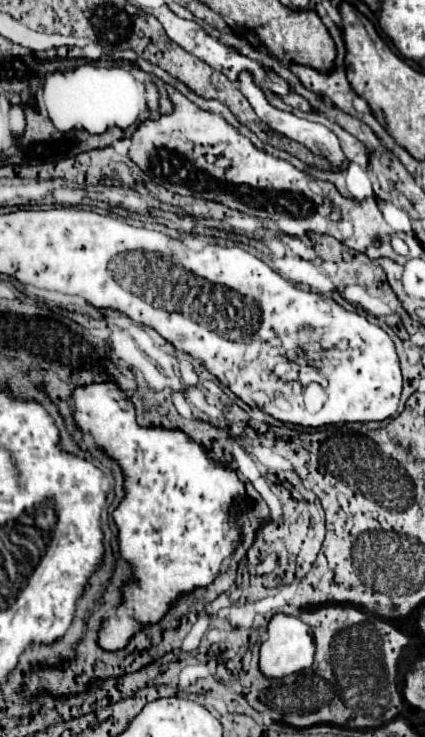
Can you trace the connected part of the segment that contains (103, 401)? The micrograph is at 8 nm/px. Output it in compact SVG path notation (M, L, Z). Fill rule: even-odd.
M87 383L73 391L73 421L83 435L91 435L123 471L125 497L113 511L113 521L119 529L119 553L131 563L131 579L121 587L121 605L115 615L105 619L97 631L97 645L103 651L121 651L131 637L147 625L159 623L181 595L197 587L207 587L221 571L221 563L235 553L235 543L241 539L237 515L251 509L245 483L237 473L213 461L207 449L193 441L181 429L165 429L159 425L139 425L137 409L115 383Z

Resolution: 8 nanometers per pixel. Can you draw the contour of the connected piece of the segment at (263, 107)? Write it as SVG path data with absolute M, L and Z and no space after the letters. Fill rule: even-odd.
M243 73L243 75L239 77L239 89L241 89L241 93L247 97L247 101L251 103L251 107L255 109L257 117L263 119L273 131L277 131L277 133L281 133L281 135L285 135L285 137L289 137L289 139L293 139L293 141L305 145L313 155L321 155L321 157L329 159L333 167L341 167L341 165L343 165L345 155L343 155L343 151L341 151L339 139L335 137L335 133L333 133L331 129L327 129L327 127L321 125L321 123L313 123L313 121L299 119L299 117L295 117L293 113L287 113L287 111L281 111L281 109L275 109L273 105L269 105L267 99L265 99L265 95L263 95L263 91L253 83L253 79L249 77L249 73Z

